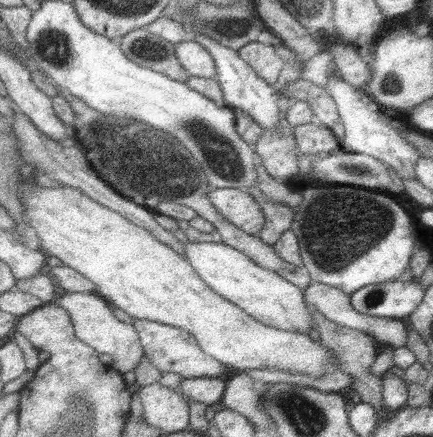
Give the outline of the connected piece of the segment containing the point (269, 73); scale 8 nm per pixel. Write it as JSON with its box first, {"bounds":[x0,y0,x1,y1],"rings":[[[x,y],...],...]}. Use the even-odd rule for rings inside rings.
{"bounds":[237,41,285,85],"rings":[[[251,41],[251,43],[243,45],[237,53],[239,53],[239,57],[247,65],[251,65],[251,69],[263,81],[267,81],[269,85],[277,85],[277,75],[279,75],[279,71],[281,71],[281,67],[283,67],[285,61],[275,55],[275,49],[269,43],[263,45],[263,43]]]}

